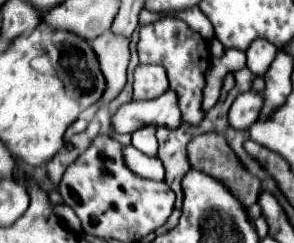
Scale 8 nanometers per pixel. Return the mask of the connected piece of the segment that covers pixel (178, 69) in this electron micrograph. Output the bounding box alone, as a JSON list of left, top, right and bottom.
[136,17,210,125]

